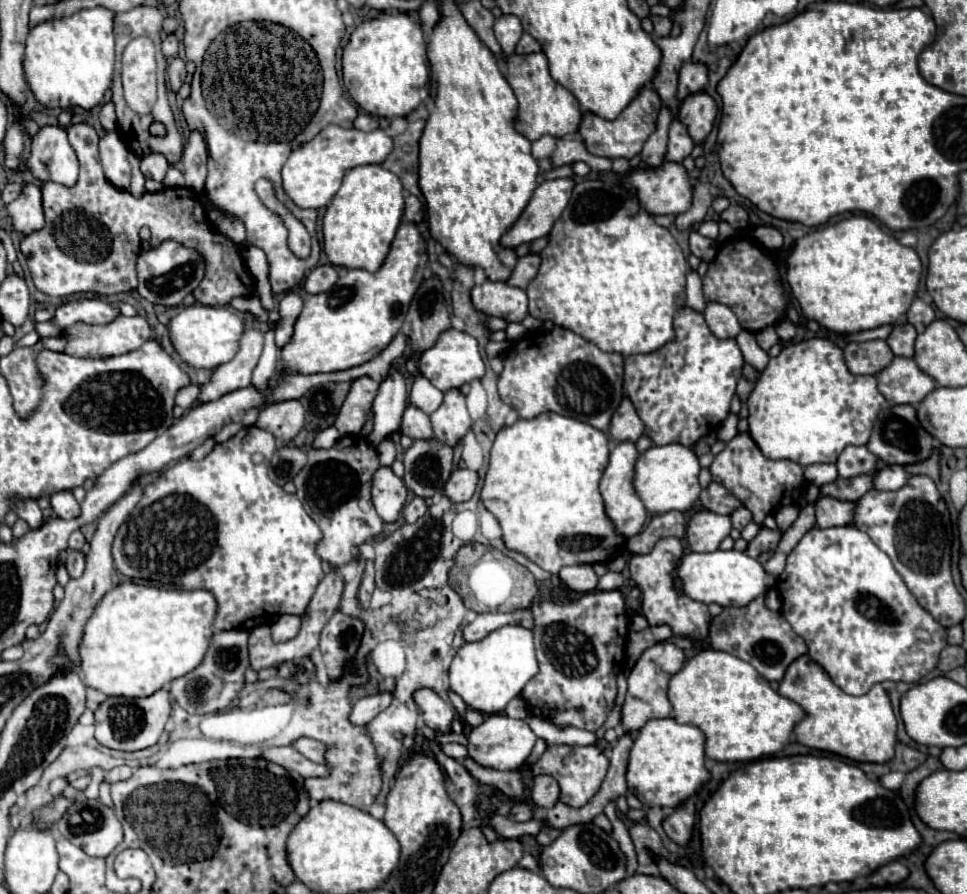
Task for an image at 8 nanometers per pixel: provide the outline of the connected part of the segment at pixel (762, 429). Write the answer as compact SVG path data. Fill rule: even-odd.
M815 337L815 339L807 339L807 341L801 341L801 343L789 343L783 347L783 351L769 359L769 365L761 371L761 377L759 381L755 383L755 389L753 393L749 395L749 401L747 401L747 407L749 407L749 433L753 433L753 441L757 441L757 445L761 445L761 453L765 453L765 457L773 457L773 459L789 459L789 461L797 461L799 465L807 467L807 465L813 465L813 463L835 463L839 453L847 447L847 445L867 445L869 437L871 437L871 429L873 429L873 423L879 415L879 411L887 409L889 407L889 401L881 395L881 391L877 389L877 375L853 375L849 369L847 369L847 363L843 359L843 349L829 341L829 339L823 339L823 337Z

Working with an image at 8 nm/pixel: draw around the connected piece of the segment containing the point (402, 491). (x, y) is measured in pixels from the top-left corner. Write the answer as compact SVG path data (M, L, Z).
M381 467L373 477L373 505L385 523L395 523L407 503L407 489L391 467Z

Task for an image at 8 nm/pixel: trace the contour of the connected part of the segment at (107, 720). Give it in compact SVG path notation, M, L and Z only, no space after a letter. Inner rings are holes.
M157 691L143 699L133 697L107 697L95 713L95 739L99 745L117 751L141 751L153 747L163 733L163 727L171 715L171 699L167 691Z

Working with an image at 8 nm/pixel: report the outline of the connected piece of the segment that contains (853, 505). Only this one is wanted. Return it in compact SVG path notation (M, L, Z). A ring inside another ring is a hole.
M821 497L815 503L817 521L815 527L835 527L835 525L851 525L857 509L857 501L839 501L833 497Z

